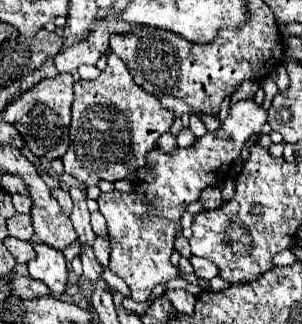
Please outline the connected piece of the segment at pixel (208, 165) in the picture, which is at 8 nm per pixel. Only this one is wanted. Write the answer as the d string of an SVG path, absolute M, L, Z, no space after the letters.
M253 99L237 101L231 107L229 117L221 123L219 131L199 137L191 149L177 149L173 155L153 149L147 155L147 167L151 171L147 179L131 193L101 193L97 203L101 215L107 219L109 229L109 269L129 285L135 301L147 301L149 291L155 285L181 277L179 269L171 265L169 257L173 253L173 239L177 231L181 231L179 219L185 213L185 207L197 201L205 187L215 187L223 181L231 163L239 157L245 141L253 133L259 133L265 121L267 113L253 103Z

